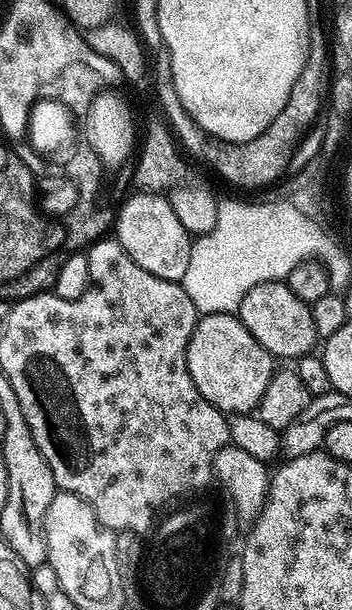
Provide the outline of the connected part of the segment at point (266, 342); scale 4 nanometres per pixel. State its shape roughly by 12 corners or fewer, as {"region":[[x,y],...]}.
{"region":[[285,282],[248,291],[237,316],[271,356],[317,344],[310,306]]}

